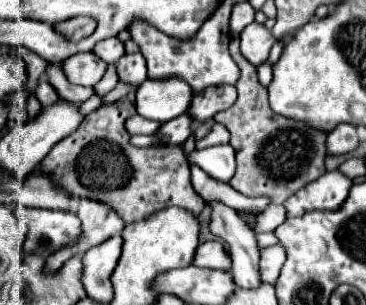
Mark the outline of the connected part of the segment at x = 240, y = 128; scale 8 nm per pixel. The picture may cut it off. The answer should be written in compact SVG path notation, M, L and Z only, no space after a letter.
M232 38L230 54L242 70L236 84L238 98L228 110L222 110L214 116L216 122L224 124L230 130L230 144L236 150L238 168L234 178L230 180L230 186L244 196L266 196L270 198L270 204L282 204L288 196L326 172L326 134L322 134L322 130L306 126L306 122L292 122L292 118L282 118L280 114L274 114L268 104L268 92L258 82L256 66L246 62L246 58L242 56L238 48L238 38Z

